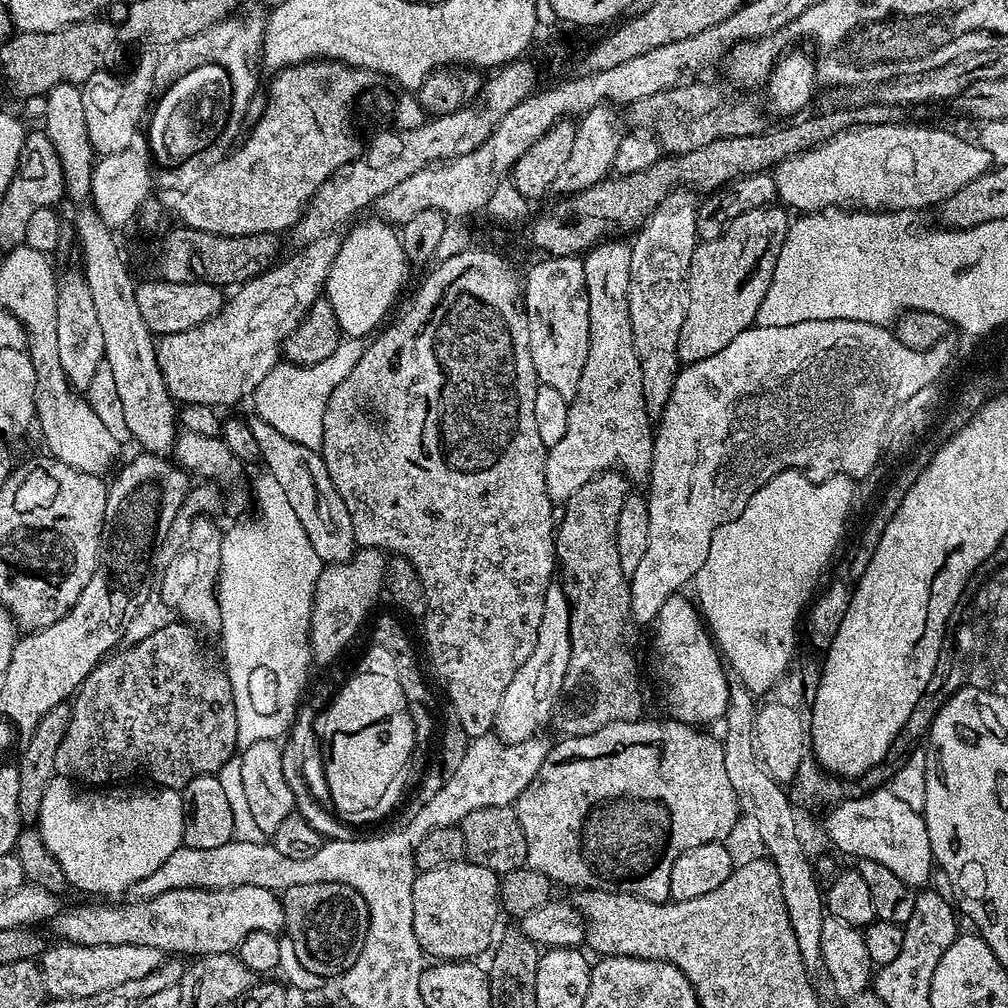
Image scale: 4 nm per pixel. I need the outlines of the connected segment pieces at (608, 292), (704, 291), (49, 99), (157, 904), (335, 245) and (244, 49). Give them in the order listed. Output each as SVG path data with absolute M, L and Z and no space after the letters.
M613 238L597 244L583 257L583 261L590 310L590 346L586 354L586 366L582 366L582 382L578 382L578 394L568 406L566 434L554 447L547 449L544 457L546 490L553 502L574 498L574 494L578 494L578 490L582 490L586 482L595 480L601 472L607 472L617 466L632 482L647 481L652 470L654 424L642 398L642 370L638 354L634 350L634 334L630 326L630 247L623 239Z
M776 207L746 210L728 221L718 238L697 243L688 275L688 316L678 338L681 365L718 354L742 330L756 324L758 306L766 298L790 223L789 213Z
M59 84L49 90L43 97L44 125L43 131L50 138L54 150L60 159L64 171L64 191L67 199L80 204L92 195L92 165L94 153L92 143L86 134L86 114L82 110L82 94L74 84Z
M234 886L222 890L183 888L166 890L166 894L149 900L132 898L129 901L129 904L108 902L105 908L65 907L52 917L50 927L56 938L69 944L154 946L154 950L180 958L235 953L246 934L258 930L276 934L284 928L281 897L262 886Z
M333 234L326 238L318 238L318 242L310 242L295 249L293 256L284 261L273 263L259 276L245 280L235 289L233 296L227 297L226 303L215 320L207 320L205 324L169 336L159 337L156 346L156 361L160 367L162 378L168 387L173 401L185 404L236 404L239 400L247 401L252 391L274 370L282 360L282 345L292 331L303 322L304 316L312 305L321 299L324 284L328 280L328 271L340 249L341 237Z
M245 11L243 14L233 14L222 22L210 26L210 30L202 30L202 34L194 34L190 38L182 38L182 42L174 42L174 46L163 49L156 60L156 65L150 68L152 74L153 93L164 93L168 87L174 85L184 74L188 74L195 67L217 64L224 67L230 76L234 93L234 112L237 116L244 116L248 112L248 103L256 96L256 64L261 63L264 51L263 15Z

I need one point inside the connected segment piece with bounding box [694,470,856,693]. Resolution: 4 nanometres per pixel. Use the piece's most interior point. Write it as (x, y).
(758, 579)

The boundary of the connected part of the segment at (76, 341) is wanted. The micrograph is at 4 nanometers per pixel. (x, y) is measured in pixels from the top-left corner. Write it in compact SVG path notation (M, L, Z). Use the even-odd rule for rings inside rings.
M79 272L59 273L56 282L58 294L58 358L62 362L62 370L77 392L87 393L90 382L94 382L94 374L105 363L104 339L98 323L98 314L94 310L94 298L90 298L90 286Z

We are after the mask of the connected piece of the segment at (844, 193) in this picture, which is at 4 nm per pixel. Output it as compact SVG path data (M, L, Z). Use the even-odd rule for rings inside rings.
M889 122L886 124L861 124L854 128L846 129L842 134L838 134L834 138L830 138L830 142L826 142L817 148L806 150L802 154L798 154L789 160L783 160L777 164L774 169L776 177L776 194L789 209L797 208L795 211L800 214L810 212L819 212L821 210L863 210L866 212L911 212L913 210L921 210L920 208L932 208L943 205L944 201L949 200L954 194L958 194L958 190L962 190L964 186L974 182L976 178L983 175L993 167L992 156L980 147L979 143L963 140L960 136L955 136L952 132L947 132L944 128L927 128L924 124L904 124L905 122Z

